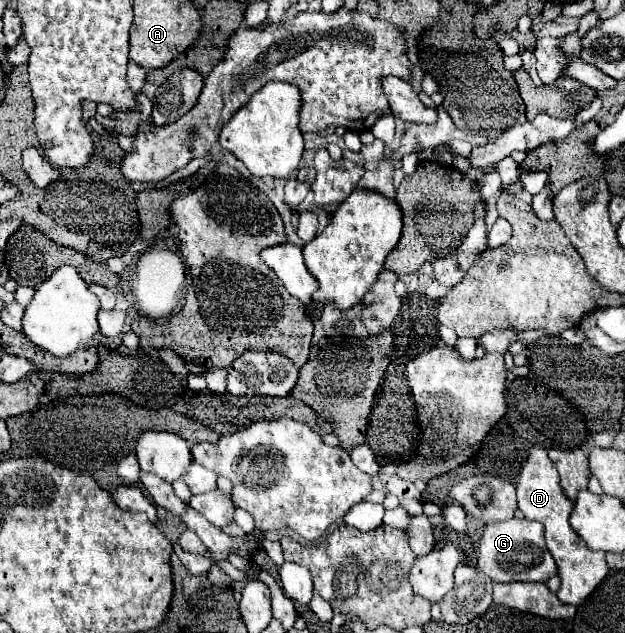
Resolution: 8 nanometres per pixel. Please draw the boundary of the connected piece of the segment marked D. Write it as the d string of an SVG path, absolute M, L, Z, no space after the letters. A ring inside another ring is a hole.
M532 447L530 457L524 463L520 475L518 475L518 509L524 513L526 519L540 521L544 525L544 539L546 547L552 553L556 565L558 565L558 577L560 577L560 589L558 599L568 605L580 605L584 599L596 589L596 585L606 577L608 563L604 551L590 551L584 541L576 535L576 531L570 527L568 517L572 513L574 503L560 491L558 487L558 475L556 467L552 467L552 461L548 459L546 451L542 447Z

